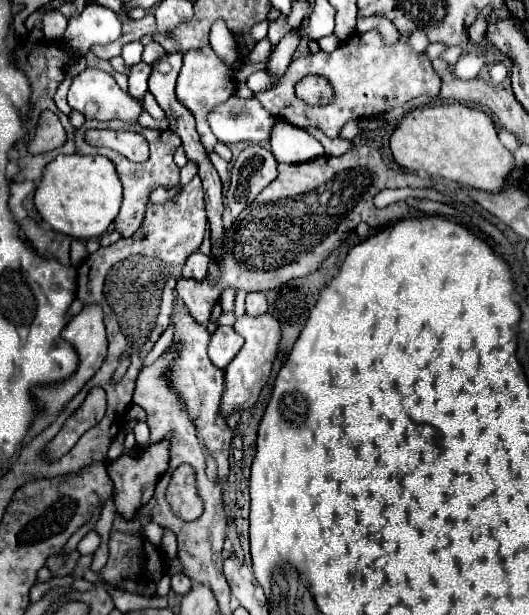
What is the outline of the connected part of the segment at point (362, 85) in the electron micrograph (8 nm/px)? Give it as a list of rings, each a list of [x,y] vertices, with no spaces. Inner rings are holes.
[[[366,32],[366,34],[350,36],[346,42],[342,42],[330,54],[320,50],[316,54],[308,54],[306,58],[292,60],[288,64],[288,70],[282,76],[280,84],[272,90],[260,92],[256,98],[276,118],[282,118],[300,128],[316,126],[328,138],[338,138],[342,126],[348,120],[360,120],[360,118],[368,118],[372,114],[382,114],[396,106],[406,104],[408,100],[412,100],[416,96],[438,96],[438,92],[440,92],[438,74],[434,72],[426,54],[412,52],[412,48],[408,46],[406,34],[400,36],[398,44],[386,46],[378,32]],[[308,74],[320,74],[330,80],[330,84],[334,88],[332,104],[308,106],[296,98],[294,86],[298,80],[302,80]]]

